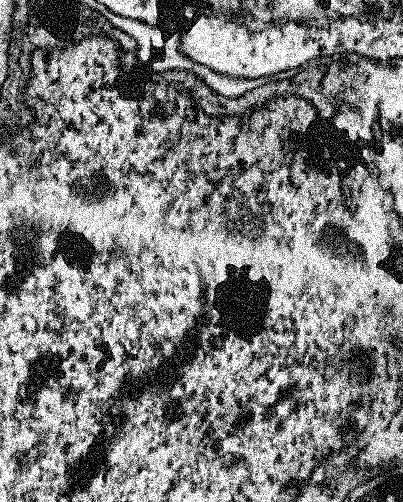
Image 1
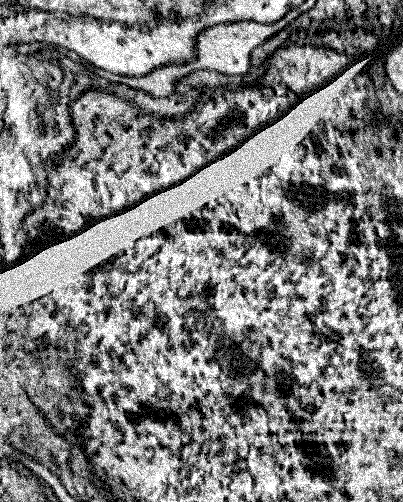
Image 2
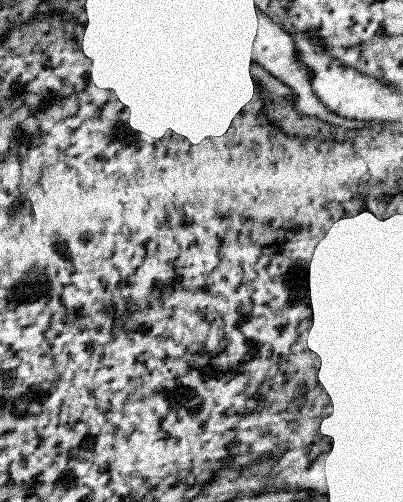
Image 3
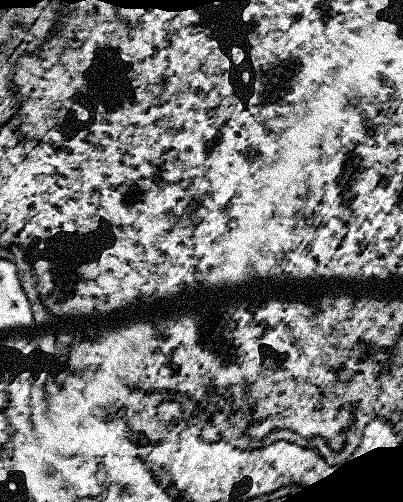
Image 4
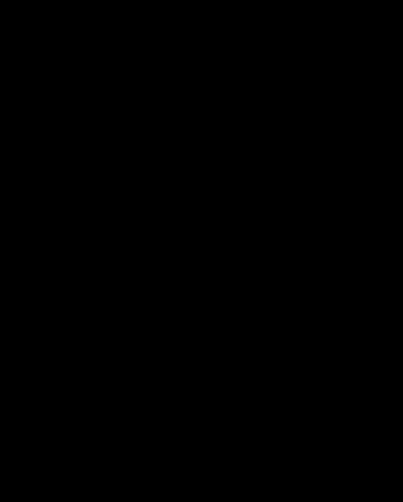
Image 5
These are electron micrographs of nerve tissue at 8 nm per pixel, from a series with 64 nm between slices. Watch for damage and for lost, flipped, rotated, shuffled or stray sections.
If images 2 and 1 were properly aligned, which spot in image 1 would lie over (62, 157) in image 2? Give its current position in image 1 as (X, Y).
(324, 163)

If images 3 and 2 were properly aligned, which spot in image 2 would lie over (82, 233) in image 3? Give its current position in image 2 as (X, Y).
(312, 315)

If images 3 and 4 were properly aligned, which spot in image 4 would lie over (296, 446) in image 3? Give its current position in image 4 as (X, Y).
(375, 376)

